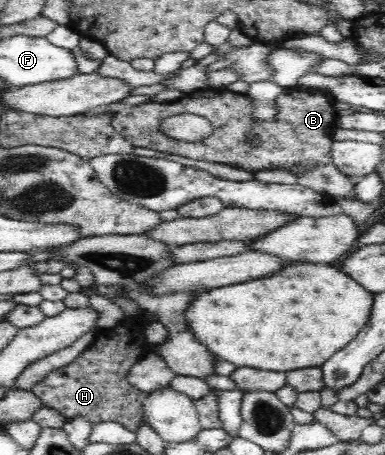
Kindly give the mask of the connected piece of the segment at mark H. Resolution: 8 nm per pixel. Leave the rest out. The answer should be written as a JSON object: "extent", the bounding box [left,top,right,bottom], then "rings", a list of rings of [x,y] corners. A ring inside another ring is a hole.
{"extent":[31,314,158,432],"rings":[[[156,314],[124,318],[115,328],[106,328],[105,337],[95,339],[72,363],[59,367],[31,388],[46,407],[58,410],[66,420],[85,417],[92,425],[103,421],[121,423],[135,432],[145,423],[143,403],[149,393],[140,391],[127,381],[130,368],[148,353],[151,346],[144,336],[144,326],[158,321]]]}

